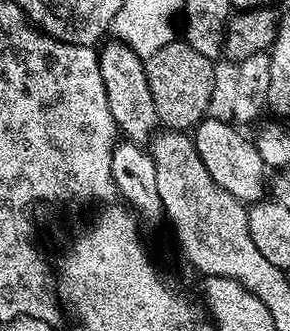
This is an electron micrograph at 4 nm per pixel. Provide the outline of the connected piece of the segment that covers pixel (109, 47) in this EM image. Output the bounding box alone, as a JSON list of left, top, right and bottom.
[98,39,160,146]

